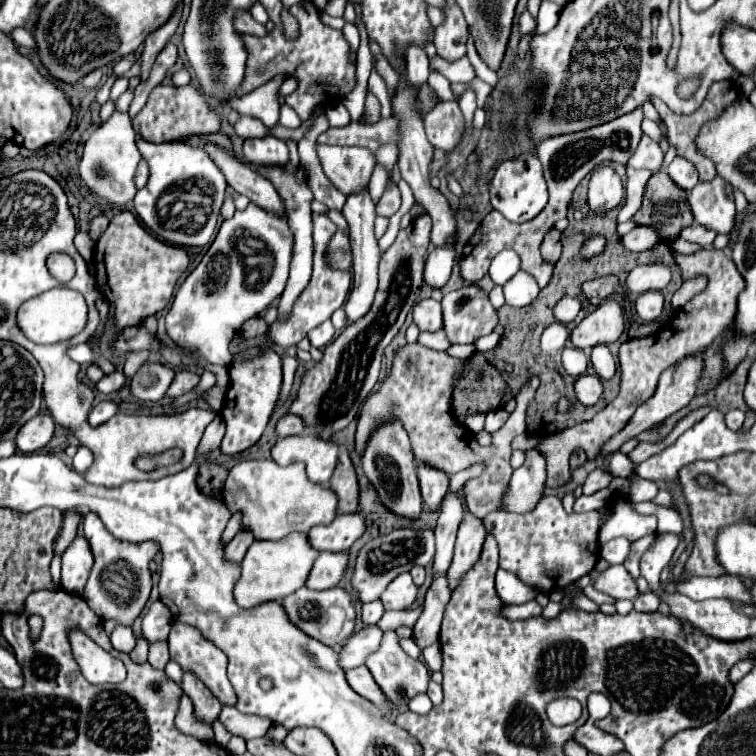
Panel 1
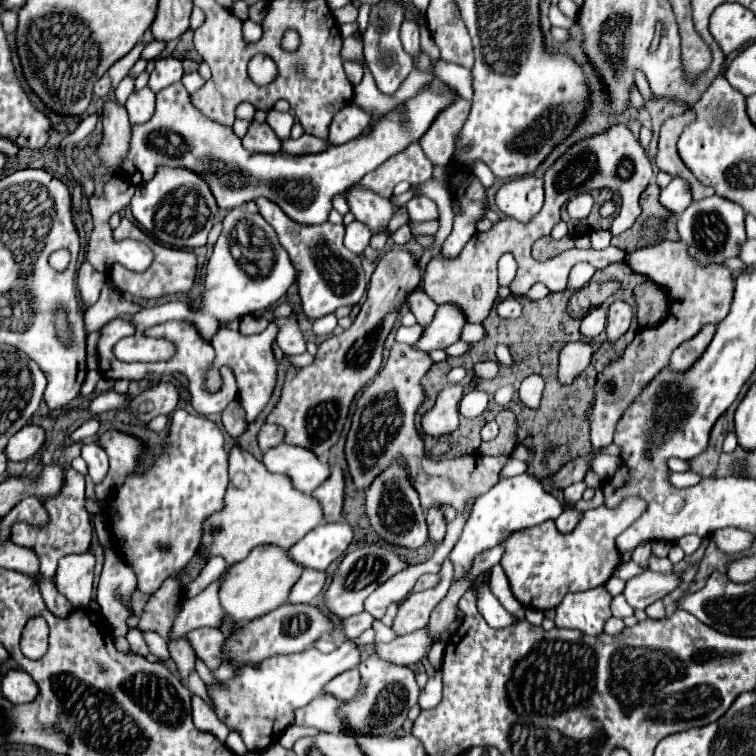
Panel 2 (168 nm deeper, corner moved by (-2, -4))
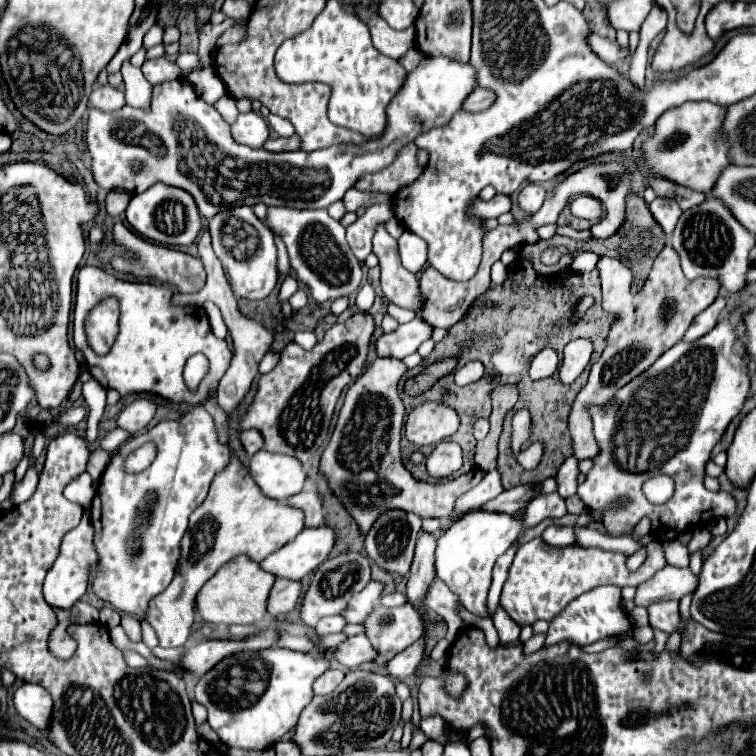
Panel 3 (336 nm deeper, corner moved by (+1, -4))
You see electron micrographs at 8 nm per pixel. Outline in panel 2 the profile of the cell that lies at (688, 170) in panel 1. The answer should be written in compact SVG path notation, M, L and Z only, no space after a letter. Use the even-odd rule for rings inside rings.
M674 176L672 182L670 182L666 188L662 188L662 192L660 192L660 202L662 202L668 210L680 214L680 212L692 202L690 184L688 184L686 180L682 180L680 176Z

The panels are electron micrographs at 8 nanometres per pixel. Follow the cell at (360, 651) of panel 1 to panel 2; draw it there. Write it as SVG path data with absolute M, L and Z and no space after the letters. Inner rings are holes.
M346 640L340 648L330 654L322 654L316 648L310 648L294 656L272 656L262 660L258 668L242 668L234 680L226 680L220 688L208 688L214 698L218 718L228 726L240 732L248 752L262 752L272 744L272 736L280 736L284 728L292 724L296 708L306 706L314 700L322 688L338 674L358 668L360 650L354 642Z

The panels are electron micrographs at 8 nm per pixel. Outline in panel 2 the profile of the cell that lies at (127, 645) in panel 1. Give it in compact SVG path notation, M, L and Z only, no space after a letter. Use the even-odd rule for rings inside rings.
M106 550L104 570L100 574L100 582L96 588L96 600L101 614L106 618L112 635L115 638L128 634L127 619L130 617L130 602L136 592L136 574L132 568L120 560L114 550Z

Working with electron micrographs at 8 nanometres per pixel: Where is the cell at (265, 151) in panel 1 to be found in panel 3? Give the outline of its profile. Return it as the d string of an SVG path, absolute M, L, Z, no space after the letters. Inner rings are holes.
M257 112L239 114L237 120L231 124L231 136L239 144L251 148L263 148L265 140L269 138L269 126Z

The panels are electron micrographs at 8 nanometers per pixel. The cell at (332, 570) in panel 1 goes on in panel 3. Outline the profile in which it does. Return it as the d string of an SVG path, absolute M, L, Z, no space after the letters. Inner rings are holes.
M275 580L271 592L269 592L269 600L267 600L267 612L273 618L281 618L287 612L293 610L293 606L297 606L297 598L301 596L301 584L293 582L293 580Z

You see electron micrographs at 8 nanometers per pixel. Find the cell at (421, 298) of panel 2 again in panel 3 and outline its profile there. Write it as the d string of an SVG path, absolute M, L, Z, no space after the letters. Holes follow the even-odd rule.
M385 223L379 224L372 240L372 252L379 258L381 266L381 288L383 294L409 310L417 310L421 304L419 280L415 274L403 268L399 258L398 243L385 230Z

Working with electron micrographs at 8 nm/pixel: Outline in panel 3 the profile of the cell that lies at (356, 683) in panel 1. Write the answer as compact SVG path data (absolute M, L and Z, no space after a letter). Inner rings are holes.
M331 668L331 670L323 672L323 674L315 680L313 692L315 692L315 694L321 694L321 696L333 692L333 690L337 688L337 684L343 680L343 676L345 676L345 674L343 674L341 670L337 670L337 668Z

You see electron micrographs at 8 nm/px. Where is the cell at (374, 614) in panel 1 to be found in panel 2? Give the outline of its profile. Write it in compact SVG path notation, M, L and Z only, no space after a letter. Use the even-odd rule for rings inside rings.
M360 612L344 620L344 632L348 638L358 638L364 630L372 628L372 622L374 622L374 616L370 616L368 612Z

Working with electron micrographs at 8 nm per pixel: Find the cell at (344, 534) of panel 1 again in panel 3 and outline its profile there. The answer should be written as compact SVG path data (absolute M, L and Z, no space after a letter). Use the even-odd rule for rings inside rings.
M305 528L295 536L295 540L267 556L259 566L275 578L301 580L319 564L323 564L323 560L327 560L333 544L335 534L331 532L331 528Z

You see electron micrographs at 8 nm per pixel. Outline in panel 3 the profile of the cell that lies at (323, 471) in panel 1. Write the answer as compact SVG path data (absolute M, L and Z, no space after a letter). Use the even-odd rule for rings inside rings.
M259 450L251 456L249 472L259 490L273 500L287 500L297 494L307 478L299 460L293 456L271 454L267 450Z

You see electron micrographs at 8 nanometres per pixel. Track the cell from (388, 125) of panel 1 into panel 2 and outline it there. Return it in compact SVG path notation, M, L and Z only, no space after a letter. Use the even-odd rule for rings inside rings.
M304 134L304 136L298 138L298 140L294 140L294 138L284 140L282 150L284 150L284 152L290 152L290 154L314 154L314 152L322 152L322 150L328 148L328 146L330 146L328 140L316 138L316 136L312 136L312 134Z

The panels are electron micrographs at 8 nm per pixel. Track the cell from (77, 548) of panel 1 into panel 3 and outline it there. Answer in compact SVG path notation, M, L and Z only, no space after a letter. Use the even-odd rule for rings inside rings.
M85 512L81 524L73 530L69 530L61 542L61 552L53 564L53 568L47 572L43 594L49 606L53 608L71 608L87 590L89 586L89 568L95 562L95 550L91 548L91 522Z

